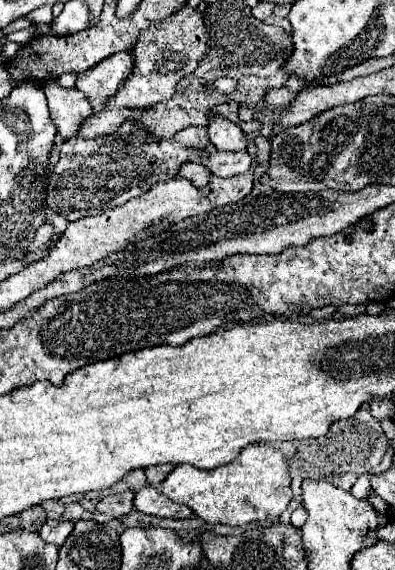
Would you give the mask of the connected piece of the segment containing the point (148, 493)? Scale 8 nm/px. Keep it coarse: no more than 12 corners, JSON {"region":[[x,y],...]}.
{"region":[[154,486],[136,492],[134,508],[158,518],[190,518]]}

